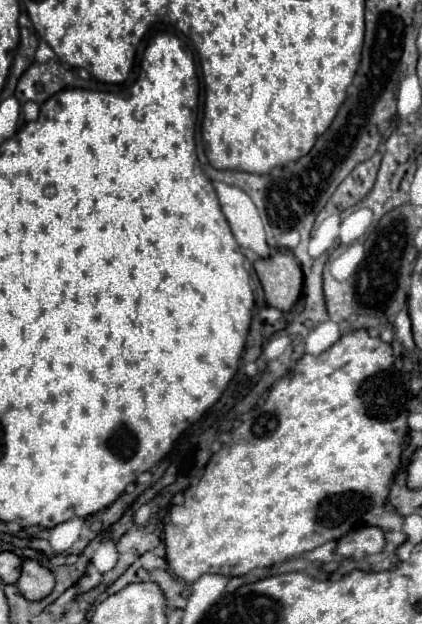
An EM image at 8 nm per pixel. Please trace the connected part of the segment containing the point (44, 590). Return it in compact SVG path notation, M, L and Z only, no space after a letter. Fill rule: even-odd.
M24 560L22 564L22 576L16 582L20 594L26 600L42 600L46 598L52 588L54 588L54 576L50 570L46 570L44 566L40 566L34 560Z

